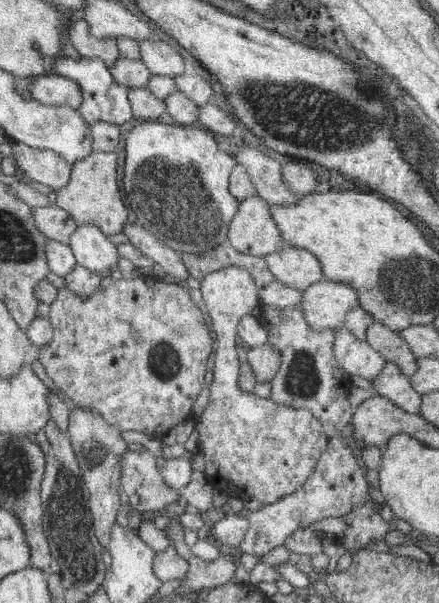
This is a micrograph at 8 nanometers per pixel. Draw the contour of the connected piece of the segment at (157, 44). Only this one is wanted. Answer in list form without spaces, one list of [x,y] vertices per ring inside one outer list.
[[[157,38],[139,40],[138,48],[141,61],[152,75],[174,78],[184,72],[184,59],[166,42]]]

